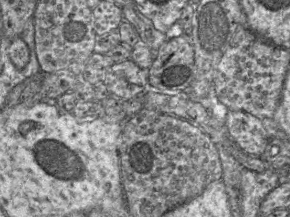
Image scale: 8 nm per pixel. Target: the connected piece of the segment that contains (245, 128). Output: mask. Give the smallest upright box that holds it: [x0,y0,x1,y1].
[226,110,268,157]

